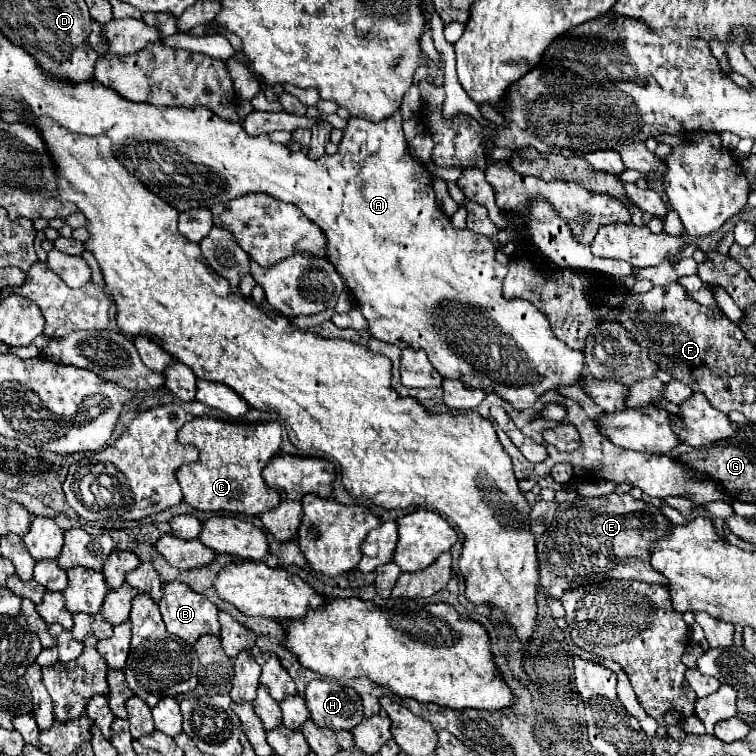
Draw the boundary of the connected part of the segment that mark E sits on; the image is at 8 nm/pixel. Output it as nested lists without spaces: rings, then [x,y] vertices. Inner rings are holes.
[[[631,494],[577,498],[575,502],[559,504],[549,530],[537,540],[539,584],[555,598],[567,588],[579,588],[605,578],[659,582],[667,586],[667,580],[651,568],[647,554],[651,540],[667,534],[667,524],[669,520],[657,506],[635,500]]]

